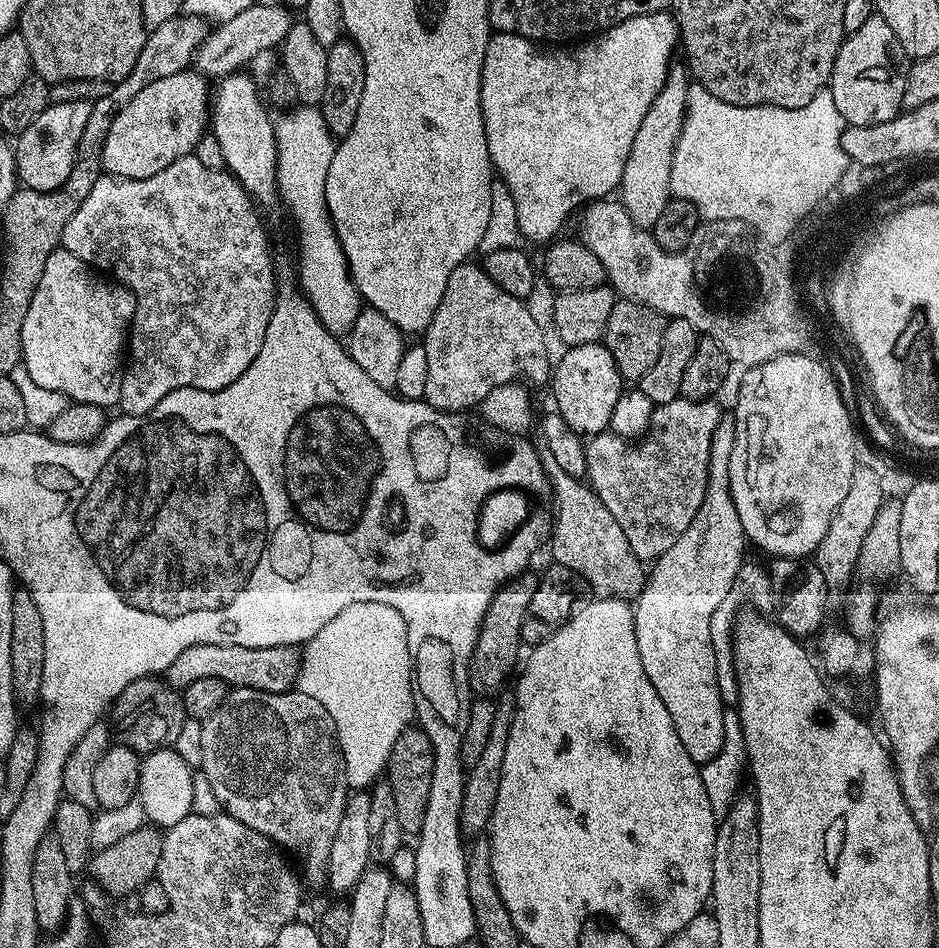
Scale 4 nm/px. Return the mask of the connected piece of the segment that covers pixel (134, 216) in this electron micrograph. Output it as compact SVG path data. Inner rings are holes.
M195 154L184 156L178 162L166 166L166 170L158 170L150 178L141 180L122 180L118 176L102 174L94 182L94 190L86 194L82 206L74 210L74 218L66 222L66 230L62 230L60 239L62 247L70 250L74 258L81 260L93 270L104 274L111 274L124 287L129 288L136 299L136 313L132 316L130 335L126 340L126 367L123 369L122 390L120 391L119 411L125 416L141 416L166 394L183 388L197 388L198 390L222 390L230 386L242 374L246 374L246 366L258 358L258 350L262 350L262 342L266 338L266 330L270 326L270 314L276 309L276 264L272 260L272 252L268 249L268 234L264 224L260 221L257 205L247 190L237 182L231 172L220 166L198 162Z

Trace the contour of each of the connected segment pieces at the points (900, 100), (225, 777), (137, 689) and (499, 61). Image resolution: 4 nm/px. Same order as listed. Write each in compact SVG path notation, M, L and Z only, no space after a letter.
M872 15L861 29L847 33L838 50L838 58L834 62L830 81L834 104L838 106L838 114L842 114L845 125L878 126L878 122L890 122L895 116L899 116L904 108L904 91L908 81L908 70L909 65L906 63L904 51L894 30L890 30L890 26L880 15Z
M233 688L228 693L226 702L222 702L222 706L218 706L218 710L214 710L214 714L210 714L210 718L203 721L199 725L200 728L200 764L202 767L203 776L210 782L210 790L214 790L216 795L216 801L220 803L221 809L227 815L233 816L238 822L242 822L246 826L251 828L259 828L260 833L263 836L268 836L277 845L284 846L283 844L289 844L290 847L296 848L299 844L304 844L304 856L308 859L308 880L312 884L323 885L326 880L326 873L328 871L328 859L330 858L330 846L334 842L334 830L338 830L338 822L342 822L342 814L344 813L344 807L348 804L348 797L350 795L350 789L348 786L348 779L344 773L344 758L340 755L340 741L336 738L336 723L330 718L330 714L325 710L322 705L319 704L314 698L310 698L306 694L302 694L298 690L293 690L290 692L263 692L262 690L250 690L249 688Z
M143 676L116 699L116 703L110 709L110 731L115 743L124 744L133 748L135 752L147 754L155 748L175 745L176 739L184 732L184 697L175 688L171 688L163 679L156 676Z
M671 11L642 14L630 18L613 28L605 28L599 34L573 43L571 46L541 46L535 40L527 40L517 36L515 32L496 32L489 35L486 46L486 58L482 62L482 118L486 130L486 146L490 150L492 167L498 173L499 179L510 190L514 198L514 210L518 214L520 235L525 241L545 245L553 239L552 236L567 220L568 215L576 207L589 202L611 197L620 187L622 170L626 166L626 158L630 154L630 146L634 146L634 137L638 135L638 126L642 126L642 118L646 118L646 110L650 110L650 102L658 98L662 86L668 77L668 69L673 67L672 51L677 50L681 39L678 20Z

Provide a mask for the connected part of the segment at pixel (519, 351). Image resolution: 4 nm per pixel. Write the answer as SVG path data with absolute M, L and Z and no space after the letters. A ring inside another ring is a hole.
M462 263L454 270L454 274L450 274L450 278L446 282L446 294L442 294L442 302L438 302L438 310L434 310L434 318L422 333L422 339L424 339L424 345L422 345L424 353L424 399L428 401L430 407L436 408L439 412L467 413L468 408L475 409L486 398L486 394L490 394L490 390L494 390L498 386L513 382L529 382L528 380L540 384L543 380L545 383L550 376L550 360L548 364L548 352L544 349L544 332L540 329L535 314L524 305L527 303L521 297L506 294L506 290L502 290L502 286L498 286L498 282L494 282L494 278L490 278L490 274L486 274L479 263L472 263Z

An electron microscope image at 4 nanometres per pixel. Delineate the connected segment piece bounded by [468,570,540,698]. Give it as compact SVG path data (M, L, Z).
M525 570L514 579L507 580L498 594L494 594L486 610L486 618L482 618L478 642L474 646L474 654L468 667L468 681L477 697L484 698L492 694L488 692L499 693L499 688L507 682L508 675L517 671L518 661L521 659L520 648L522 649L522 618L526 618L526 609L534 598L534 590L538 590L539 581L540 577L535 571L532 573L532 570Z

